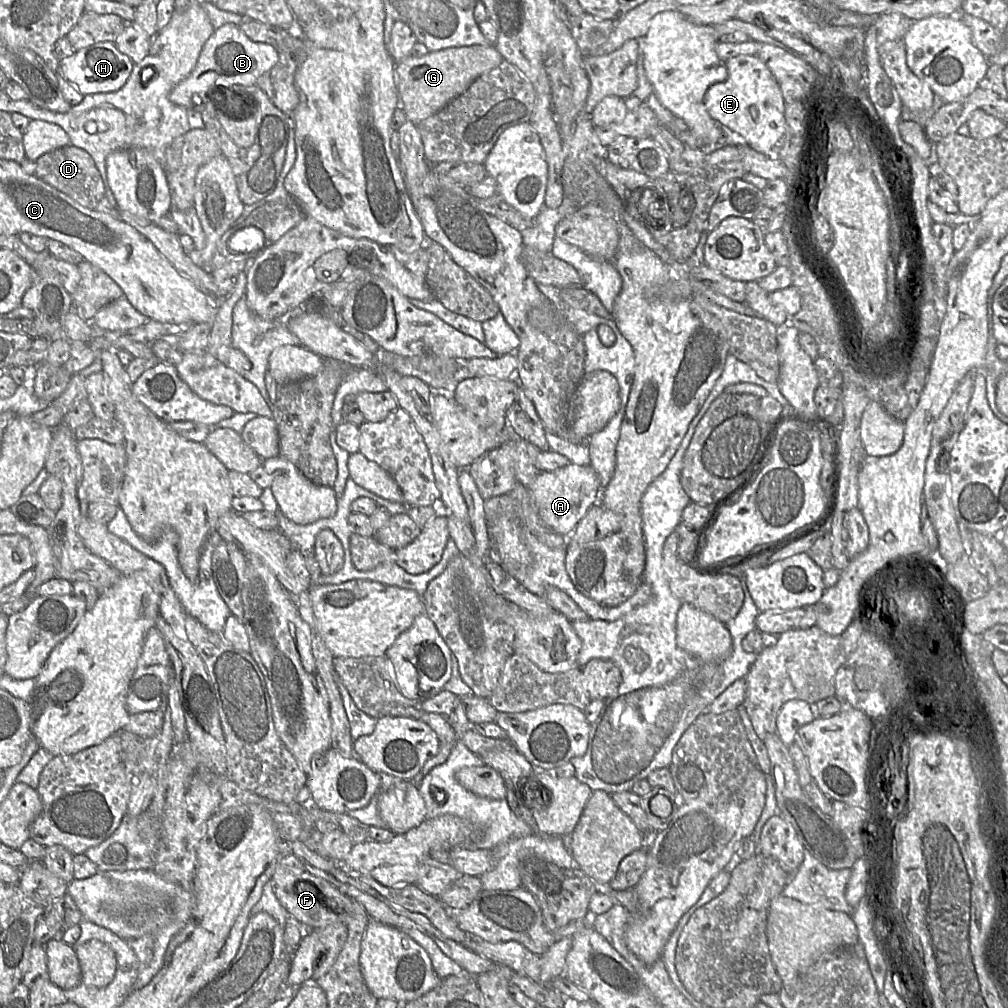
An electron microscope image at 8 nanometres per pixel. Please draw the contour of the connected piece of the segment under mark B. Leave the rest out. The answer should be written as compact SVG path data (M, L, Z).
M227 23L216 29L214 33L205 42L197 63L190 75L179 82L170 92L169 99L172 103L182 106L186 109L192 109L202 113L208 100L212 104L212 96L219 96L222 92L228 93L227 87L233 86L251 86L255 85L258 78L270 70L278 61L277 51L269 44L252 41L239 27L233 23Z

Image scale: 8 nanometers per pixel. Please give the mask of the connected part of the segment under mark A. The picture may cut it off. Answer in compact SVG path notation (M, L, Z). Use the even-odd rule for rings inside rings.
M569 463L552 472L541 472L531 487L534 504L546 526L567 538L571 536L589 509L596 504L600 480L591 465Z

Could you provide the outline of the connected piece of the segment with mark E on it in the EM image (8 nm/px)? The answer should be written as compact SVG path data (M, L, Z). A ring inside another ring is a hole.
M738 55L736 57L732 57L726 61L726 66L728 70L728 77L724 82L718 82L712 84L707 91L705 92L703 98L703 104L705 106L706 111L710 115L710 117L716 121L720 126L724 126L728 128L731 132L733 132L734 139L740 140L740 142L748 145L753 150L764 154L769 157L778 157L778 152L782 147L782 141L784 139L785 131L786 131L786 120L785 120L785 106L786 102L782 95L781 89L775 80L773 74L767 67L767 65L757 56L757 55Z

